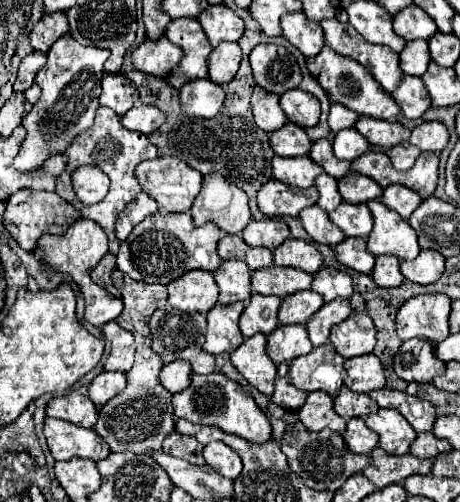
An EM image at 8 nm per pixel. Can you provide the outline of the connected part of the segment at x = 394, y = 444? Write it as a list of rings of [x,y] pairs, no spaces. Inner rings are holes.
[[[380,408],[376,414],[366,416],[364,422],[380,436],[380,446],[388,454],[402,456],[416,440],[416,432],[412,430],[412,426],[408,426],[408,422],[404,422],[404,418],[400,418],[400,412],[396,410]]]

